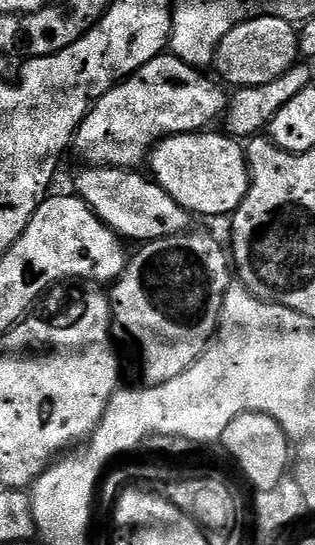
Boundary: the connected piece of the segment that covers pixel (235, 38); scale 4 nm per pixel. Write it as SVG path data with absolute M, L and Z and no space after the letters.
M256 17L240 23L232 28L232 32L228 32L228 36L224 36L218 46L214 66L218 70L217 77L223 83L231 82L231 87L241 88L268 84L268 80L284 76L284 72L296 65L299 58L295 23L285 22L280 18Z

